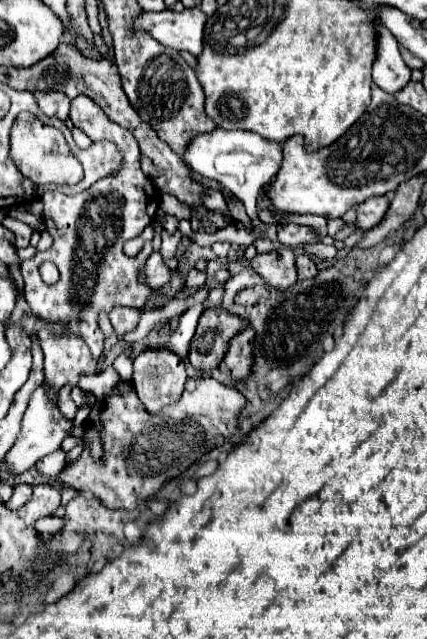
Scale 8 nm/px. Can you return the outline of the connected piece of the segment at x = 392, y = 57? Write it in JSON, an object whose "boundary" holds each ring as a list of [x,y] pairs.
{"boundary":[[[377,23],[377,31],[379,31],[379,39],[377,39],[379,55],[373,63],[373,81],[383,91],[395,95],[407,85],[411,69],[401,59],[395,37],[381,23]]]}

